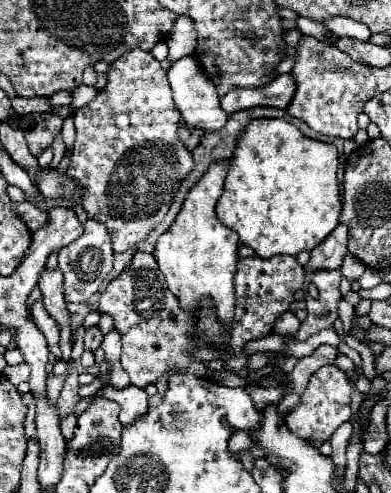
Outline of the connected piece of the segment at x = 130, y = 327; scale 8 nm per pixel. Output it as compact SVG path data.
M136 251L124 271L100 295L98 311L112 317L114 329L122 337L122 367L128 371L132 385L144 389L146 385L156 383L160 375L174 369L198 377L212 373L200 359L186 355L190 349L196 349L192 337L196 327L194 317L180 307L178 299L166 287L166 279L160 273L154 255Z

